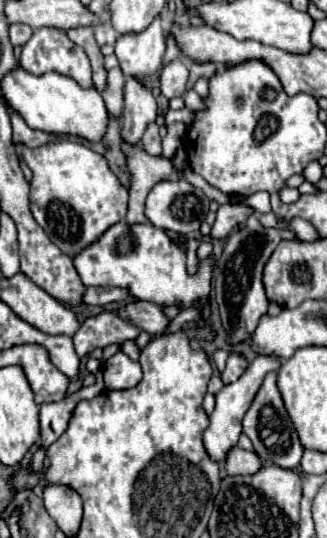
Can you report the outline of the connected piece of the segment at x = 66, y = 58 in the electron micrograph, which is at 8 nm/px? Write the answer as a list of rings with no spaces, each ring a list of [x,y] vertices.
[[[42,27],[34,31],[32,39],[22,47],[20,65],[34,75],[56,71],[60,75],[72,77],[80,87],[92,87],[92,69],[90,69],[88,55],[84,53],[84,49],[80,49],[80,45],[72,43],[68,37],[60,37],[60,31],[54,27]]]

